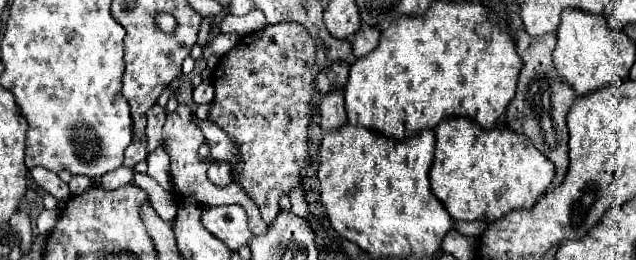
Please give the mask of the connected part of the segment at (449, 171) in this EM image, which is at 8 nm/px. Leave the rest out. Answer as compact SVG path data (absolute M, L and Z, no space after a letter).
M450 116L436 128L436 154L430 168L432 192L456 220L496 222L516 208L532 208L554 178L554 164L526 136L510 128L482 128L462 116Z

